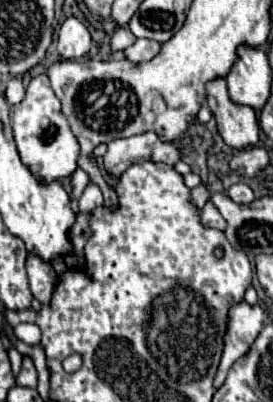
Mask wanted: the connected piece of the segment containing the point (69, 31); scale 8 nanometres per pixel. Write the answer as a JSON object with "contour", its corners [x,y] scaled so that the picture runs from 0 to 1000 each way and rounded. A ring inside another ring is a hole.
{"contour":[[[249,42],[220,62],[220,77],[205,92],[205,117],[234,147],[300,147],[337,117],[322,67],[293,47]]]}

